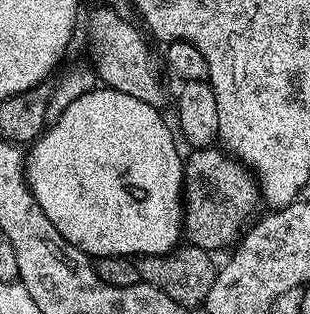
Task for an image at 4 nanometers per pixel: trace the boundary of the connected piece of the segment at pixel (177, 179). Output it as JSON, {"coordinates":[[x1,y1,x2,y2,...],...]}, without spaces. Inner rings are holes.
{"coordinates":[[97,87,82,95,80,99,72,100,72,103,65,108,64,113,53,121,37,141,29,146,30,153,28,149,24,160,26,163,26,181,30,185,32,195,40,203,44,215,48,215,48,219,52,219,56,231,60,231,60,235,69,245,76,246,87,257,93,259,95,257,116,255,117,257,137,259,148,255,166,253,179,244,180,238,183,236,182,163,184,157,181,152,178,154,179,142,176,140,172,129,172,134,170,134,170,129,166,126,166,121,161,117,162,115,159,109,144,103,140,99,132,99,132,95,124,95,115,89]]}

